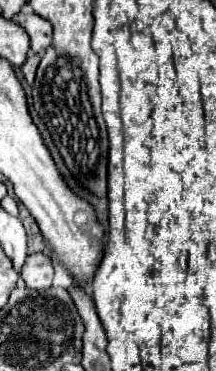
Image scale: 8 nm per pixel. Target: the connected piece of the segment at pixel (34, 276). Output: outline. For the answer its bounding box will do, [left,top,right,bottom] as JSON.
[20,253,54,289]

